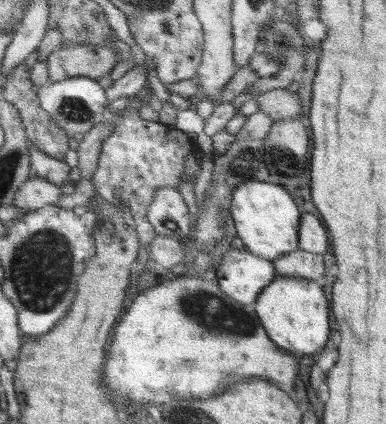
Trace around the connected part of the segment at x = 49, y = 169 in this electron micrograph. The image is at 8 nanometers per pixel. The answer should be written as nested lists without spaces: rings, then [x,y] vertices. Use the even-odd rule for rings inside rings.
[[[30,144],[30,158],[32,176],[49,179],[49,181],[57,185],[71,182],[71,179],[69,179],[71,167],[66,161],[47,156],[33,144]]]

